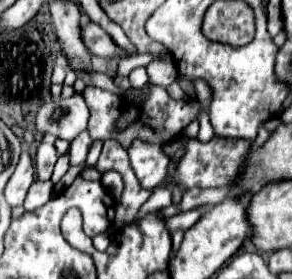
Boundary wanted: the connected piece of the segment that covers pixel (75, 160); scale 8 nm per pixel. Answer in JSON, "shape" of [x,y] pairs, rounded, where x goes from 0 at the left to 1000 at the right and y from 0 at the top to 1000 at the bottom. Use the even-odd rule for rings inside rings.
{"shape":[[[284,470],[271,491],[257,491],[243,505],[243,527],[236,527],[236,556],[243,556],[243,599],[264,599],[264,591],[284,591],[291,570],[298,570],[298,541],[312,527],[318,505],[305,505],[305,484]]]}

